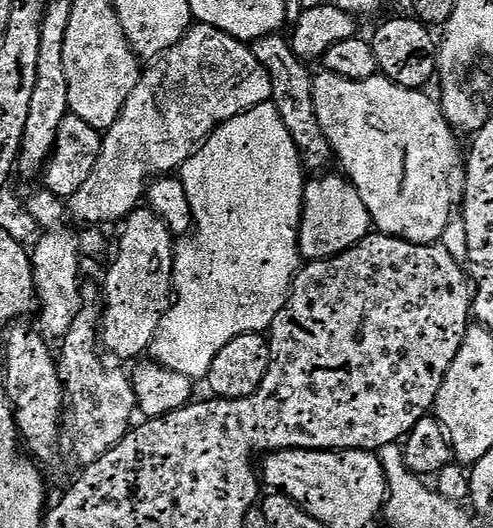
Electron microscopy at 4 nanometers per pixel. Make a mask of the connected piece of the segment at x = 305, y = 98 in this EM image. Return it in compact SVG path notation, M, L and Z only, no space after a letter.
M274 34L252 41L251 47L255 58L259 58L262 66L268 70L273 91L272 104L279 110L279 118L283 118L283 126L287 126L287 134L291 134L291 142L295 142L295 150L301 155L302 165L310 173L320 173L330 163L334 163L333 147L319 124L315 112L315 98L313 97L314 73L309 72L310 65L300 60L295 54L292 43L284 40L284 35Z

